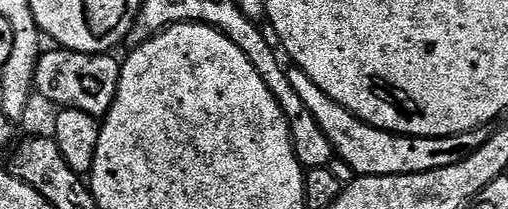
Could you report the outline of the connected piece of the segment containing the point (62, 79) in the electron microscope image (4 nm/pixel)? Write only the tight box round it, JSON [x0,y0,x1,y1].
[33,46,122,118]

